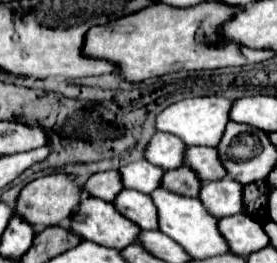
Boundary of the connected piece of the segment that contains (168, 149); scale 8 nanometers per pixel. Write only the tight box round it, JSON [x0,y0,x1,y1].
[144,132,186,170]

